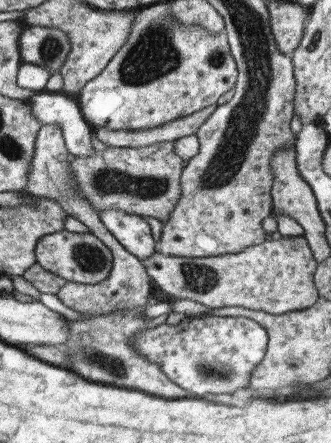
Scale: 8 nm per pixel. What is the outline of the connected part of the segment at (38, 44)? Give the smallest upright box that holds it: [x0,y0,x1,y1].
[19,26,70,74]

